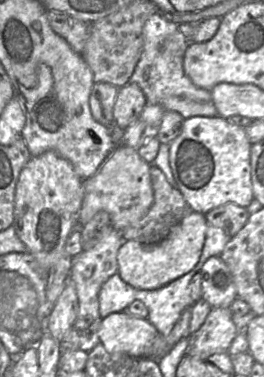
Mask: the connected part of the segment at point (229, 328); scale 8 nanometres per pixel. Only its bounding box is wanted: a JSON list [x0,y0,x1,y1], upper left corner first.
[186,307,239,361]

